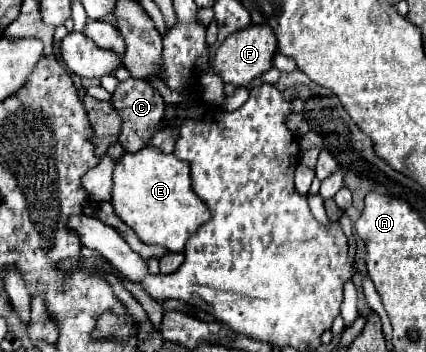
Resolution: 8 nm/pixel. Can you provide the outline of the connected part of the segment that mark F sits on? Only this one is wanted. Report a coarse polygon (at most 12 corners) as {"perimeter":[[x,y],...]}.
{"perimeter":[[249,25],[225,39],[213,67],[247,87],[273,67],[277,37]]}

